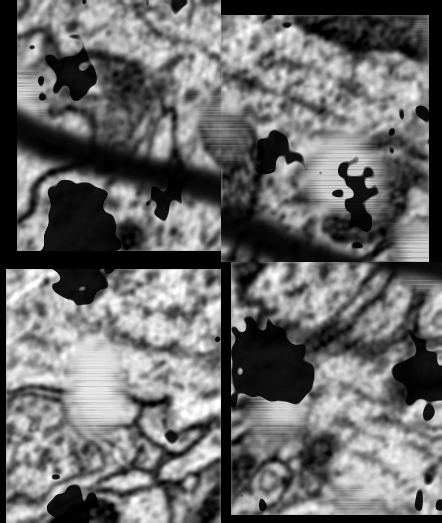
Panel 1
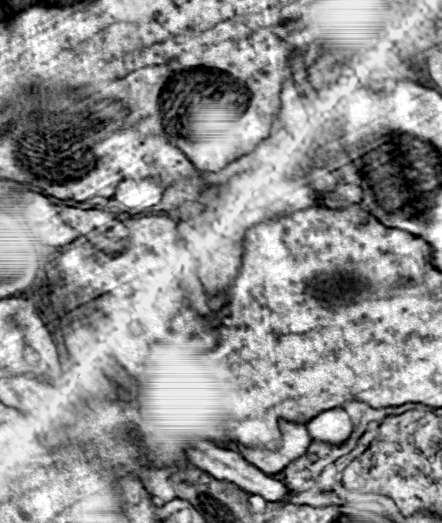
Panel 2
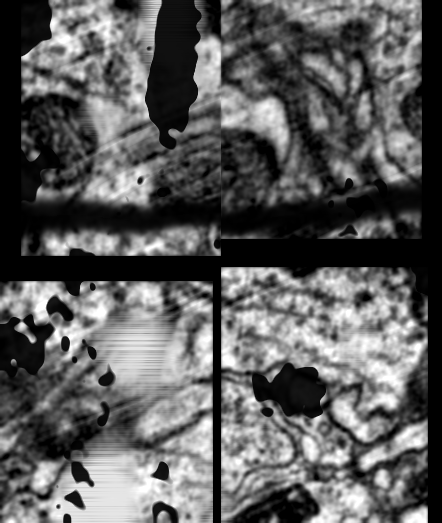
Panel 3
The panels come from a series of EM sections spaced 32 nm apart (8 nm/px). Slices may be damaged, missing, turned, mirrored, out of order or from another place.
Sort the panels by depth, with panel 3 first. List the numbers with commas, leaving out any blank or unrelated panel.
3, 2, 1

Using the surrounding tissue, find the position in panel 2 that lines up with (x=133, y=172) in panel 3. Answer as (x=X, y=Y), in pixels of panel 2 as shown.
(x=119, y=134)

